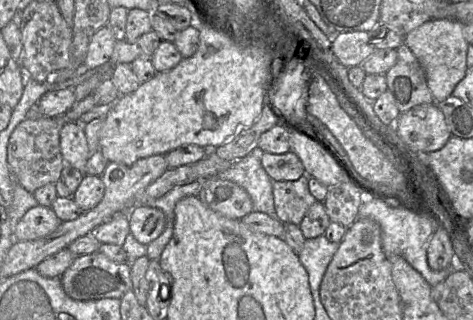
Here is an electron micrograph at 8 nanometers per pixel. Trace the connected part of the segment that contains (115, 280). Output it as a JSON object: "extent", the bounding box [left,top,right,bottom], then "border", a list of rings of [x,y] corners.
{"extent":[60,251,132,300],"border":[[[96,251],[76,256],[60,276],[60,280],[65,293],[75,300],[121,299],[127,291],[132,290],[130,265],[112,261],[105,254]]]}

